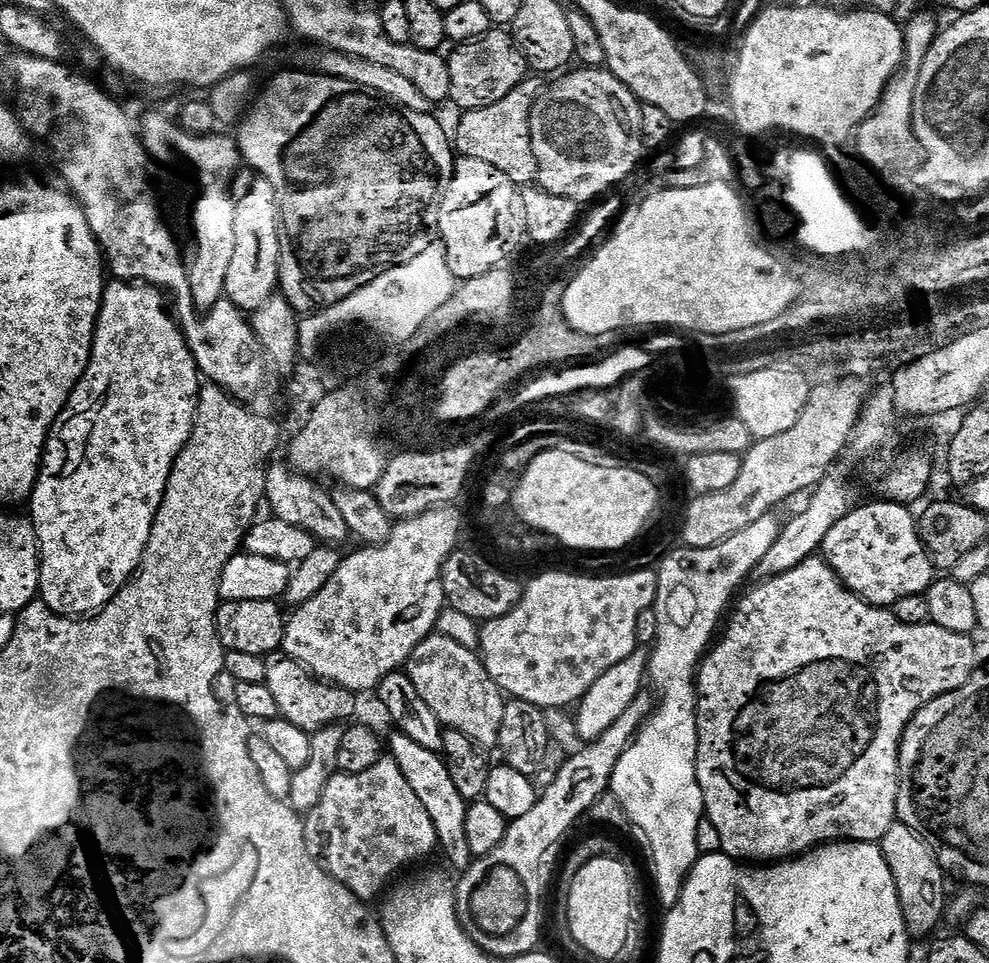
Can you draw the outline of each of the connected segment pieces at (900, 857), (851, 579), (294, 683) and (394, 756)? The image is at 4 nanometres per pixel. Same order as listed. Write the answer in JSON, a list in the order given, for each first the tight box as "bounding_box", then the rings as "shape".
[{"bounding_box":[878,823,950,937],"shape":[[[895,823],[886,830],[886,834],[878,841],[882,854],[886,858],[886,866],[890,866],[890,874],[894,874],[894,886],[898,886],[898,902],[902,906],[904,921],[908,927],[909,937],[928,936],[943,921],[946,916],[946,901],[949,899],[950,891],[944,885],[946,873],[944,867],[938,862],[936,852],[924,841],[910,826]]]},{"bounding_box":[822,498,934,606],"shape":[[[876,498],[873,504],[861,503],[830,534],[822,555],[835,570],[844,587],[867,604],[891,606],[898,598],[927,592],[934,579],[930,554],[924,549],[917,517],[906,504]]]},{"bounding_box":[264,650,357,734],"shape":[[[283,650],[270,653],[264,657],[264,661],[266,662],[264,684],[270,686],[273,697],[278,702],[281,717],[294,722],[298,730],[311,734],[322,730],[327,724],[347,725],[353,719],[351,716],[356,712],[357,693],[337,684],[329,684],[319,676],[312,675],[303,664],[287,656]]]},{"bounding_box":[386,731,474,870],"shape":[[[398,731],[387,737],[386,748],[390,753],[390,759],[398,762],[398,770],[402,770],[406,782],[414,789],[414,794],[426,806],[426,814],[430,814],[430,822],[434,822],[436,831],[436,843],[439,851],[444,851],[444,856],[457,870],[463,870],[471,866],[474,859],[470,850],[470,841],[466,838],[466,814],[468,813],[469,801],[458,794],[454,786],[454,778],[450,778],[450,770],[446,766],[443,755],[434,750],[426,750],[426,746],[418,746],[406,734]]]}]

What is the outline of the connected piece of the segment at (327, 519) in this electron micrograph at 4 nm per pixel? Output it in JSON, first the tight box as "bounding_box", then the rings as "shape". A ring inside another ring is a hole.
{"bounding_box":[264,463,350,546],"shape":[[[269,463],[264,487],[264,500],[272,507],[271,515],[282,522],[290,522],[290,526],[306,530],[321,545],[340,546],[344,539],[349,539],[350,533],[346,521],[342,518],[338,506],[334,506],[332,492],[316,484],[320,482],[313,477],[297,472],[291,463],[276,463]]]}

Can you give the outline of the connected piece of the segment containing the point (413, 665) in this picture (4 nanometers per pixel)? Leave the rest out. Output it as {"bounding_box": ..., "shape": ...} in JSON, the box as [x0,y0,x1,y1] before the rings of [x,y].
{"bounding_box":[406,634,506,750],"shape":[[[439,634],[427,636],[408,660],[406,671],[422,702],[434,710],[445,729],[458,730],[489,750],[499,745],[506,696],[492,681],[483,660],[472,648],[454,642],[454,638]]]}

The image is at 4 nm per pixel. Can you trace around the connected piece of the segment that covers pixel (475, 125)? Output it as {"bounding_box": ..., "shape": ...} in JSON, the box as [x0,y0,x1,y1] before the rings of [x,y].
{"bounding_box":[454,78,542,186],"shape":[[[526,78],[518,86],[514,86],[514,90],[510,90],[510,94],[506,94],[506,98],[502,98],[502,102],[494,102],[494,106],[482,106],[464,112],[461,115],[460,125],[456,128],[456,136],[454,132],[454,148],[461,157],[469,156],[478,158],[478,162],[490,162],[490,166],[502,170],[518,186],[535,185],[540,174],[540,167],[534,158],[530,118],[532,108],[536,105],[537,98],[540,97],[542,84],[532,79],[536,78]]]}

